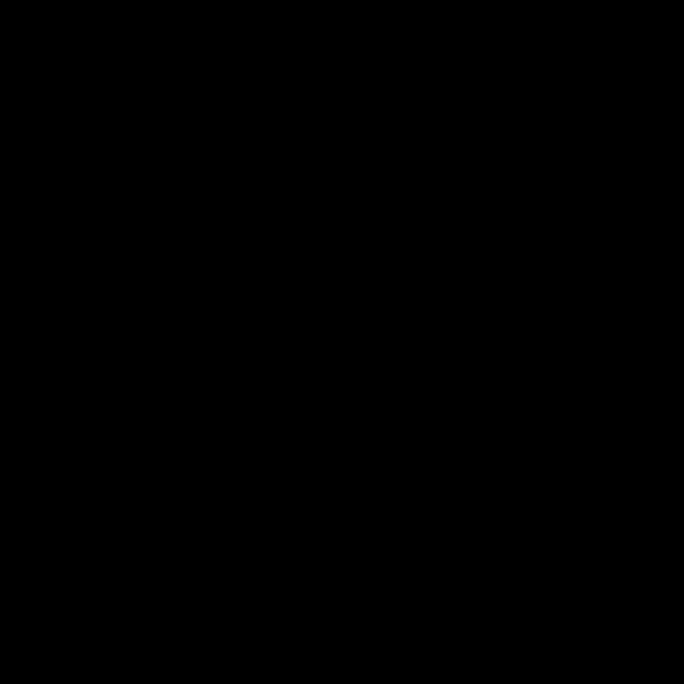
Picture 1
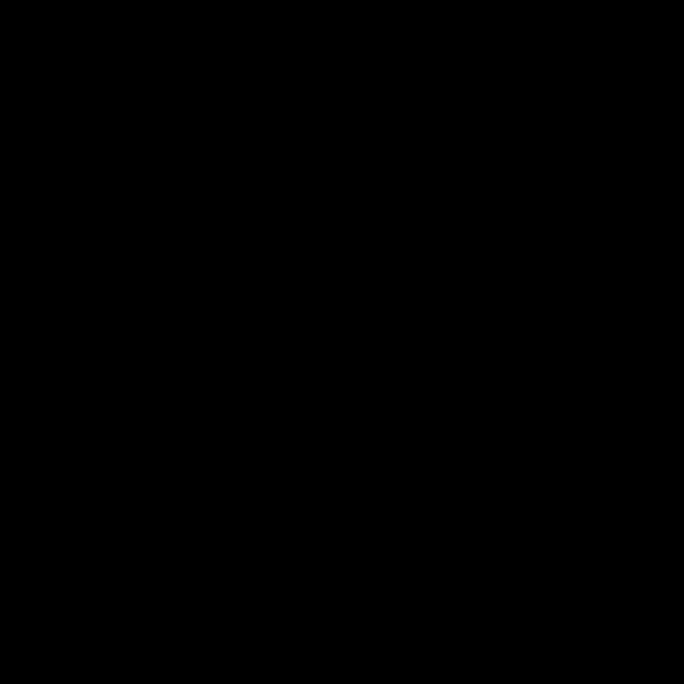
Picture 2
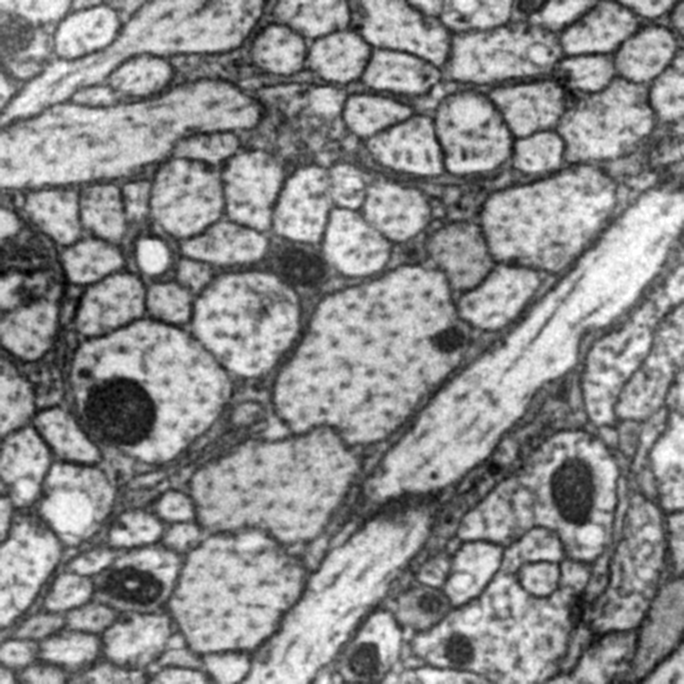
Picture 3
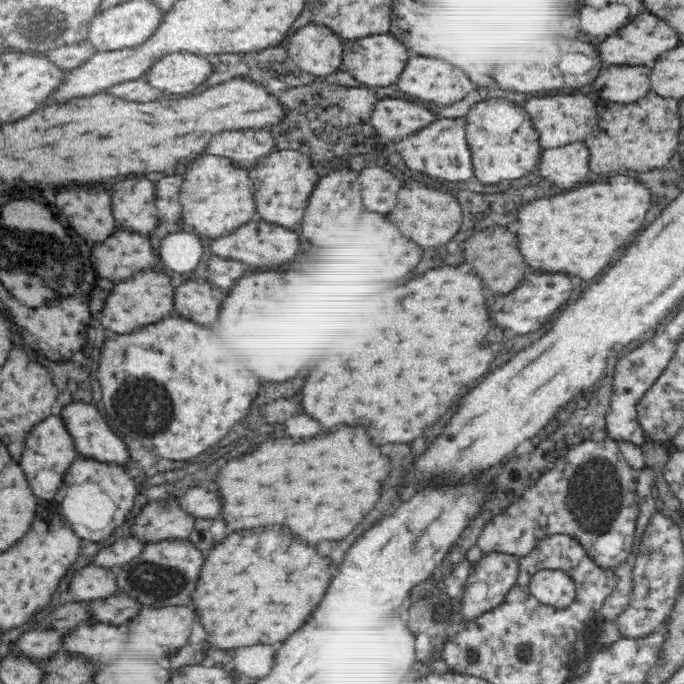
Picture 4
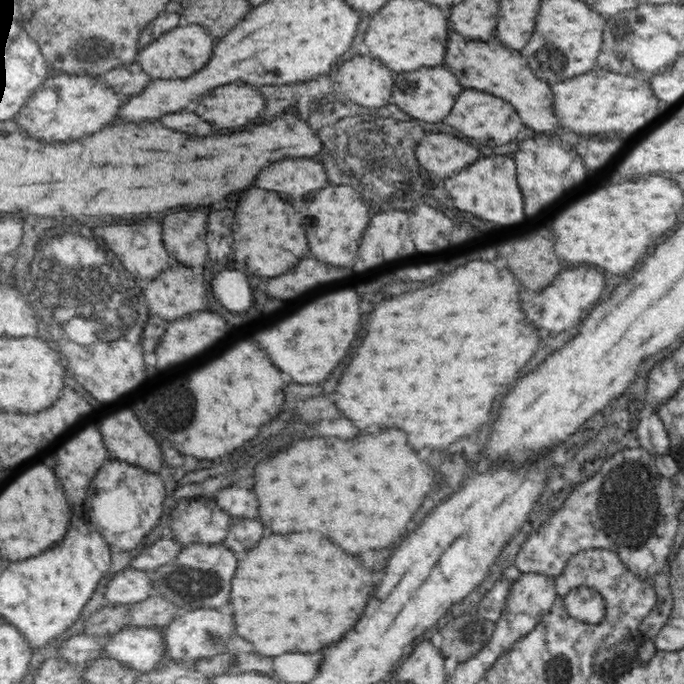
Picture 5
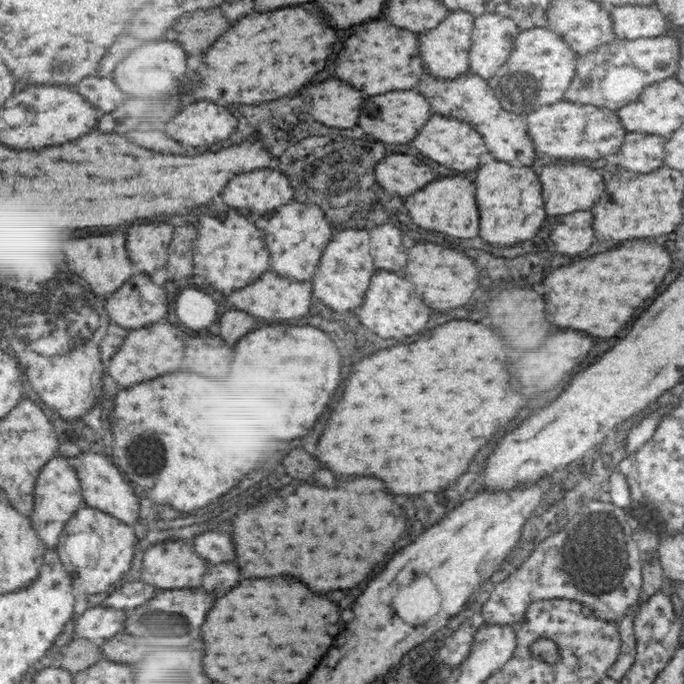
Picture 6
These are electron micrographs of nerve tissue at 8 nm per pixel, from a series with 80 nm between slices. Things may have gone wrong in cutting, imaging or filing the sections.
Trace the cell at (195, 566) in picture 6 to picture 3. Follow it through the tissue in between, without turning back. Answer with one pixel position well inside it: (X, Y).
(134, 529)

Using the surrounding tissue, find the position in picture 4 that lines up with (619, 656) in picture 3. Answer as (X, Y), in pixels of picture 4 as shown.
(633, 668)

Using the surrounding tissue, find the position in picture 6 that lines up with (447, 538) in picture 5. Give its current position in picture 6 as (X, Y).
(409, 580)

